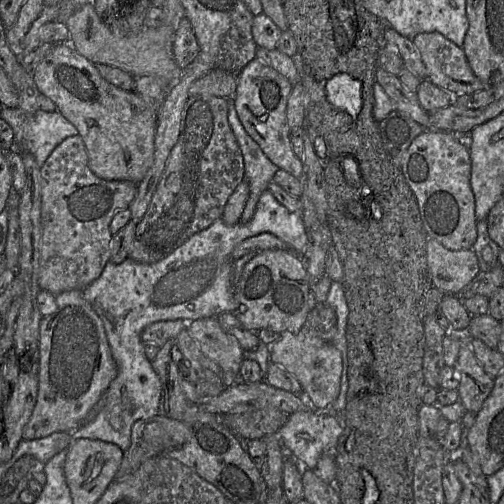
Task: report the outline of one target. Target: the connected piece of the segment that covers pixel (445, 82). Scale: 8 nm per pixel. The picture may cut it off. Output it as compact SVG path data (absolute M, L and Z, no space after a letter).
M420 33L417 34L412 40L425 65L426 79L451 93L453 96L472 94L474 92L484 90L490 86L481 81L473 73L462 47L457 46L441 33Z

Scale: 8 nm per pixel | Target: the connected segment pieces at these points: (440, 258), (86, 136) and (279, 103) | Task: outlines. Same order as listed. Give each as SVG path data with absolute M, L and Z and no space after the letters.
M437 240L427 241L427 262L434 287L458 295L480 272L473 249L450 250Z
M56 43L33 73L39 93L45 95L78 131L88 154L91 172L107 181L127 180L139 184L154 162L158 112L134 91L122 90L106 81L96 66L80 55L69 43Z
M254 58L239 73L235 108L246 132L279 169L303 179L304 165L293 151L287 124L287 101L293 83L263 61Z

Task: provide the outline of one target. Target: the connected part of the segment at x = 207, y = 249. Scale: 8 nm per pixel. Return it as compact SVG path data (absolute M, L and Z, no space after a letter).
M264 191L256 205L252 219L247 223L227 225L222 218L217 219L208 228L199 231L187 239L181 246L162 260L145 264L131 258L115 264L110 260L106 263L101 275L83 289L85 300L101 318L111 348L112 356L117 364L118 373L103 394L104 406L91 422L82 423L72 432L72 440L88 438L113 443L126 451L131 444L133 424L140 419L148 419L159 414L162 385L159 376L146 357L144 343L141 340L143 329L158 321L184 320L191 322L201 318L216 317L223 312L236 312L236 290L232 281L232 252L243 240L261 233L270 233L284 241L298 255L302 255L307 246L307 234L303 219L299 213L289 211L280 204L273 194Z

